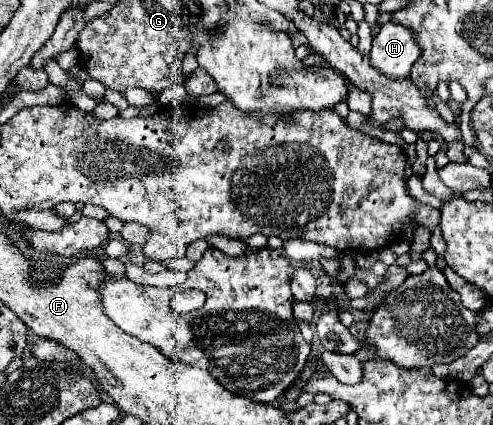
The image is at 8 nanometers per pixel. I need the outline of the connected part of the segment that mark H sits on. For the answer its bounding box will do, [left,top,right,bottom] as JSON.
[371,22,421,78]

